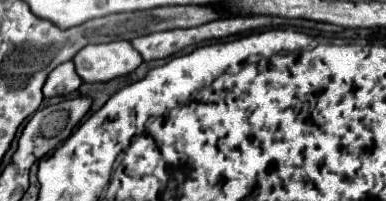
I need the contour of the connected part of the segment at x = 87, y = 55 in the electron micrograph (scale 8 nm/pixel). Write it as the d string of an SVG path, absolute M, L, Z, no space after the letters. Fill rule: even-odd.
M119 40L85 46L73 62L83 82L109 82L133 74L141 66L143 58L131 42Z

